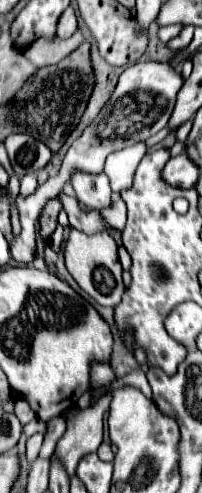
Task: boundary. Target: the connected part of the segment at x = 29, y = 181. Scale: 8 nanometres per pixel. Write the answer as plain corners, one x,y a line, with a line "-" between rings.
26,175
26,177
22,177
22,183
20,183
20,195
28,197
28,195
32,195
36,191
36,187
38,187
36,177
34,175

